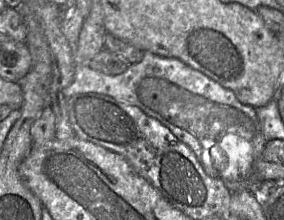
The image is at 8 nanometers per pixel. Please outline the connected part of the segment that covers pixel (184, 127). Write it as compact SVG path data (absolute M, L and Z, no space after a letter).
M144 51L143 58L140 62L129 65L123 73L119 75L115 75L115 76L105 75L103 73L97 72L91 69L88 63L76 63L74 78L72 82L66 88L62 90L62 95L64 99L68 99L74 95L86 94L86 93L96 93L96 94L106 95L106 96L112 97L113 99L119 102L125 103L127 105L133 105L140 108L145 114L157 119L160 123L166 126L181 142L188 145L190 149L195 153L201 165L202 165L202 153L203 151L208 150L209 154L211 155L212 166L214 169L216 169L219 172L219 176L213 177L213 178L221 179L227 185L227 187L230 189L231 192L237 191L242 188L247 188L252 190L255 194L259 194L260 196L260 185L263 184L264 182L258 181L255 178L254 167L255 167L255 163L257 162L257 160L259 159L259 157L261 156L264 150L267 140L263 134L261 123L258 120L256 110L252 106L242 104L236 98L232 90L224 88L219 83L212 80L211 78L209 78L202 72L191 68L190 66L188 66L187 64L185 64L184 62L182 62L181 60L177 58L161 57L149 51Z

